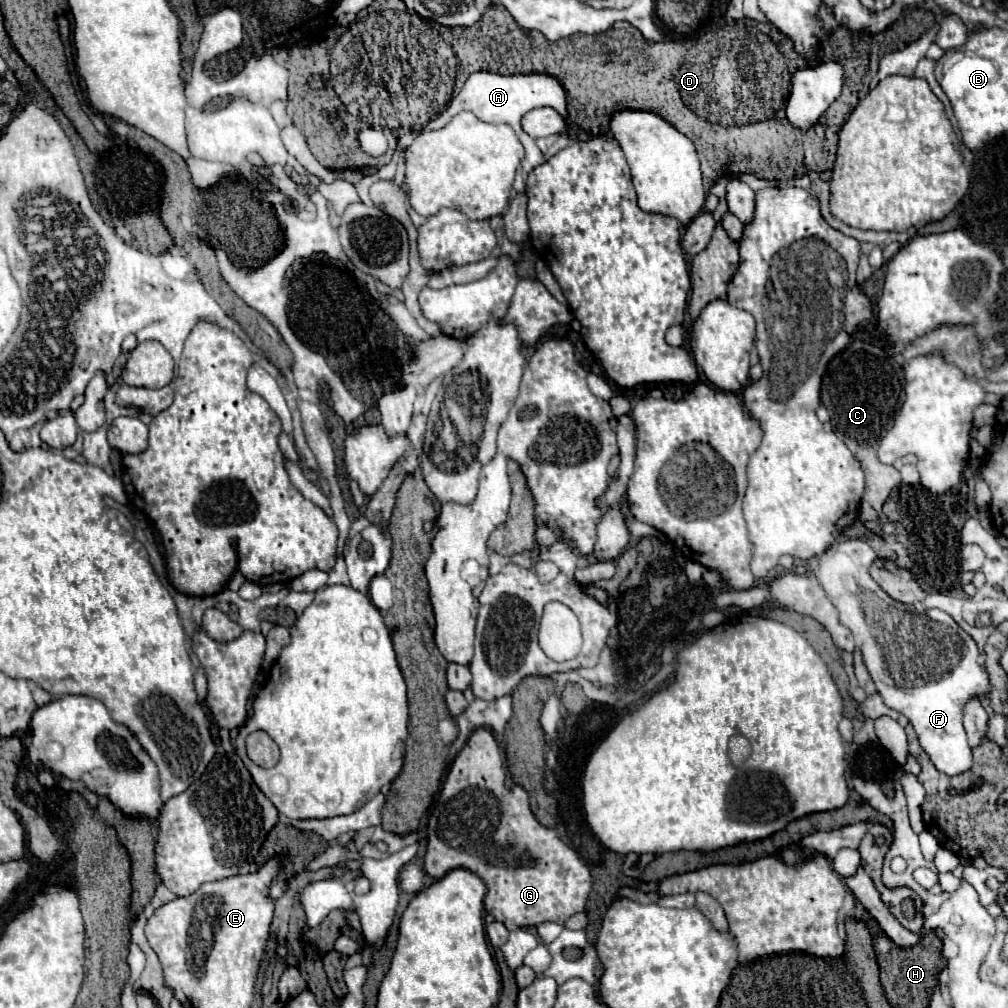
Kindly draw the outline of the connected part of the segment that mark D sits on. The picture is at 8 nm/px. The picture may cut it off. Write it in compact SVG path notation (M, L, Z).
M492 4L474 26L452 28L450 34L452 34L450 44L458 58L458 74L468 76L480 70L504 72L506 70L504 60L514 60L514 70L516 70L514 74L536 72L536 74L556 76L566 90L566 100L568 100L566 124L568 124L570 138L576 138L580 132L590 132L592 136L608 136L612 112L646 110L662 116L668 124L672 124L678 132L682 132L694 142L702 162L702 174L710 184L714 184L726 172L732 172L732 174L748 172L764 180L784 180L784 176L800 178L806 174L804 159L810 166L810 172L818 172L818 174L826 172L834 164L832 156L836 150L834 144L838 140L838 130L844 126L844 122L850 116L850 112L840 112L840 116L832 120L832 116L828 116L826 112L808 131L794 128L786 120L784 110L790 96L792 72L794 68L800 66L800 64L792 66L790 58L798 58L798 54L794 52L788 36L784 36L770 24L758 24L754 20L738 20L732 24L706 28L694 36L694 44L692 44L692 38L648 42L628 22L616 22L598 36L574 34L558 42L548 42L536 30L532 32L522 30L502 4Z

